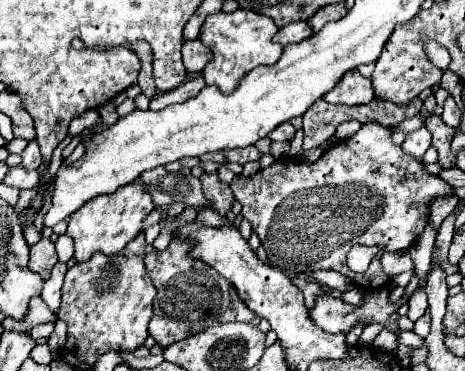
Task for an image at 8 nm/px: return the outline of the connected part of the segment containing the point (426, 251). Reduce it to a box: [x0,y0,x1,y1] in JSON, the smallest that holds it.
[408,220,436,282]

